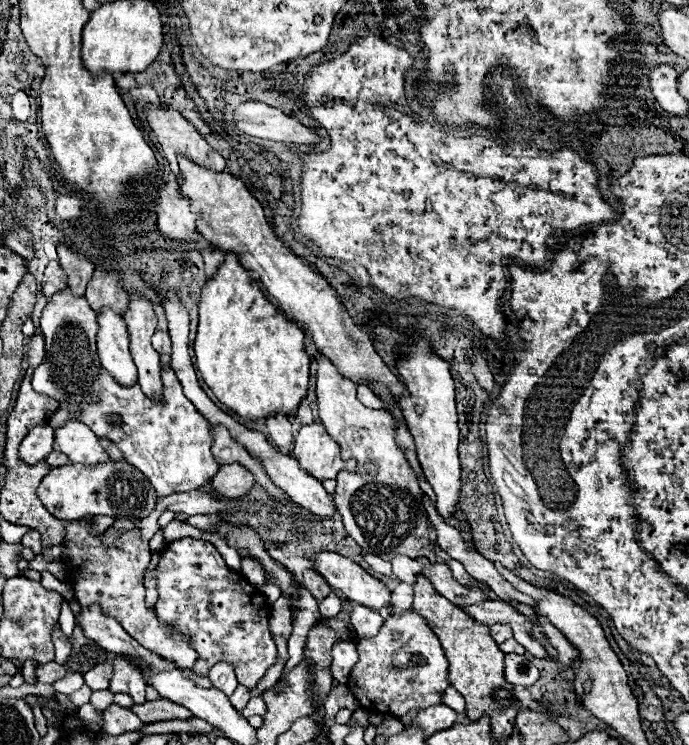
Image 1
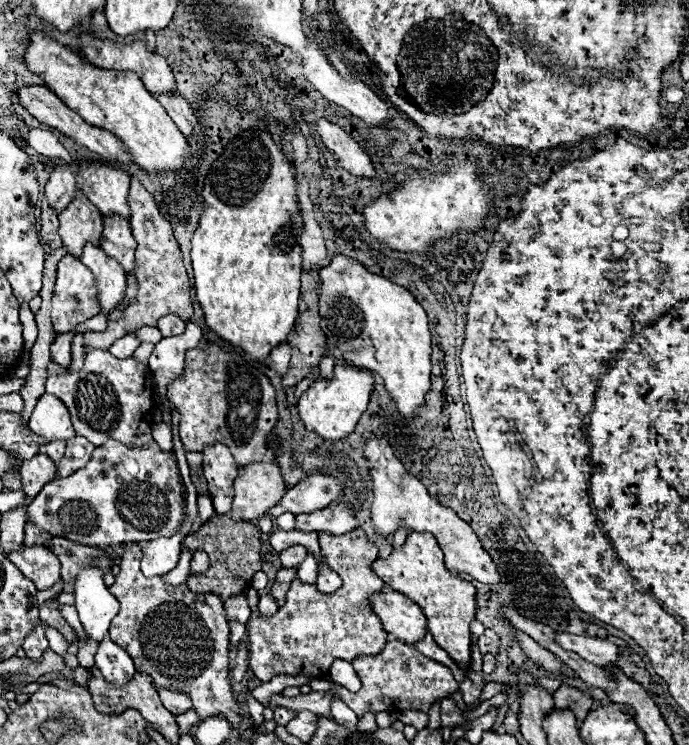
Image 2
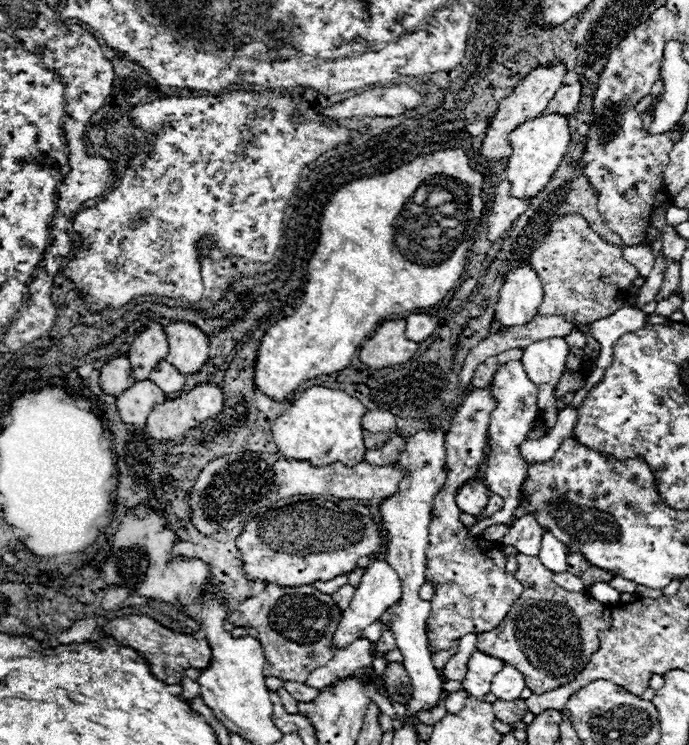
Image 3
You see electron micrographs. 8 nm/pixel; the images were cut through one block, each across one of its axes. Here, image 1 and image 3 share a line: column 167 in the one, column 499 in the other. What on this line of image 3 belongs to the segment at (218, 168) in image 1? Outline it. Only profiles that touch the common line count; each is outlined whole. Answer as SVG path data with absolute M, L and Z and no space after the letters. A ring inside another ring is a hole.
M562 62L552 64L550 68L538 66L538 68L534 68L528 76L524 76L524 78L518 82L518 86L512 90L512 94L508 94L508 96L500 102L498 112L494 114L494 118L492 118L492 122L490 122L490 126L488 126L486 138L484 138L482 146L480 146L480 152L482 152L482 156L486 156L488 162L500 160L500 158L504 158L504 156L510 154L510 150L512 150L510 140L508 140L510 132L514 132L514 130L520 126L520 122L524 122L526 118L536 118L536 114L542 114L542 112L544 112L544 108L548 106L548 102L554 98L556 90L562 86L564 76L566 76L566 66L564 66Z

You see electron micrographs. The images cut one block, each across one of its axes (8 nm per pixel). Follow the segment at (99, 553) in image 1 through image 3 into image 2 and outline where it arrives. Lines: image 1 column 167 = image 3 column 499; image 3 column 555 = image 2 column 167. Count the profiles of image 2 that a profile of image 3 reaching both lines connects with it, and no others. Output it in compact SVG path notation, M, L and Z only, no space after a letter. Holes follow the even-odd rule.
M124 544L124 554L120 560L120 574L110 586L112 594L120 602L120 612L112 620L110 638L122 646L134 660L136 670L148 674L152 678L152 686L156 690L168 688L174 692L184 692L194 702L194 712L204 720L210 716L224 716L232 726L238 726L242 720L240 706L232 698L230 680L228 680L228 660L230 660L230 628L226 620L226 610L214 594L194 594L186 582L180 586L166 584L162 576L146 578L140 570L142 546L140 544Z

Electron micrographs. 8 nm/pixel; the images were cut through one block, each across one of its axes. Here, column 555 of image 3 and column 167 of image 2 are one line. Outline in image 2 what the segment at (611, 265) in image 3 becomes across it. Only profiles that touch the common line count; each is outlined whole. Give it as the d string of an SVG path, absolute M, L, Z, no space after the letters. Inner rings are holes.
M132 176L132 184L130 184L128 204L132 208L130 226L132 226L134 238L138 242L138 248L136 248L138 298L136 298L134 304L124 308L124 318L122 320L108 322L108 330L86 332L84 334L84 354L88 354L90 350L96 350L96 348L108 350L118 338L122 338L130 330L136 330L136 328L142 328L142 326L156 326L156 322L162 316L176 314L182 320L190 320L190 316L194 314L194 308L192 308L192 302L190 302L190 278L188 278L186 268L182 264L182 254L180 254L178 242L172 234L170 222L166 222L162 218L152 194L146 192L144 186L134 176Z

